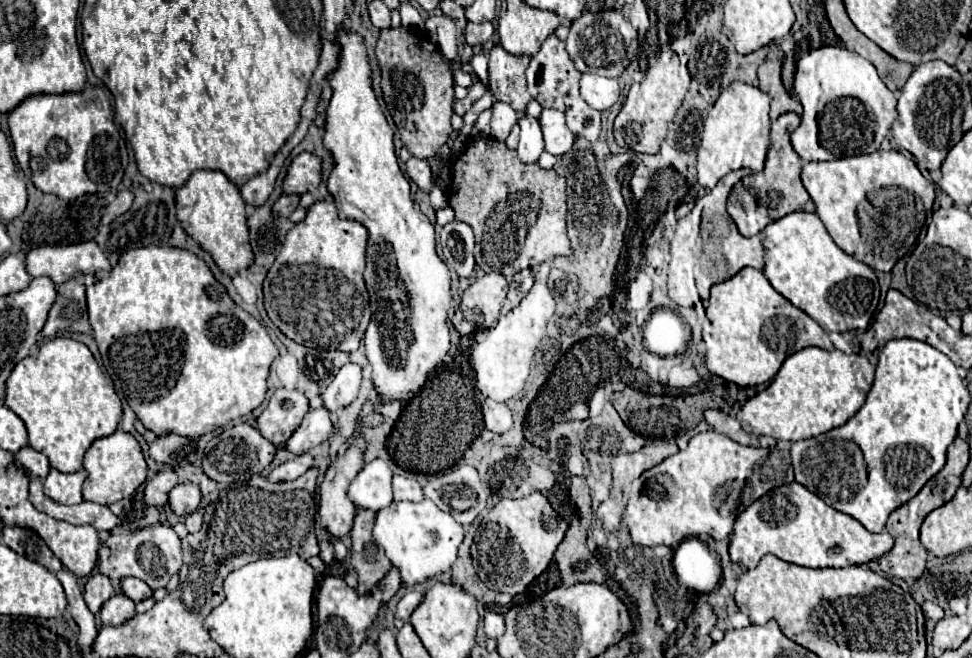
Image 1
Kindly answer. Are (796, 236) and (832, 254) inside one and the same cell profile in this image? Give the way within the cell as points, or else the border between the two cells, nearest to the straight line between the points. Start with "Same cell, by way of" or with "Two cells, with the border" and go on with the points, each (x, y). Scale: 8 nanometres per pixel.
Same cell, by way of (812, 245)

